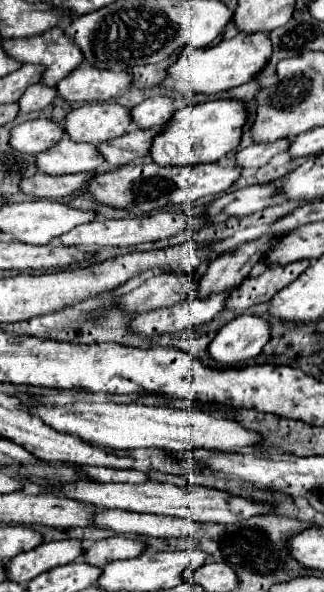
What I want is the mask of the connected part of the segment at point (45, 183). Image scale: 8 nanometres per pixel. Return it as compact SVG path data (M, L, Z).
M37 173L19 183L21 193L37 199L61 199L79 191L93 173L75 173L75 175L45 175Z

